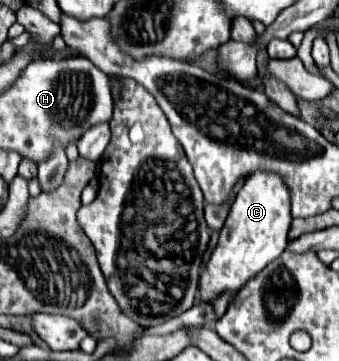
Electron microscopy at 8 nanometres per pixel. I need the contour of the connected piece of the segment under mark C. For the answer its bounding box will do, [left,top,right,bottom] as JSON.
[200,170,292,302]

